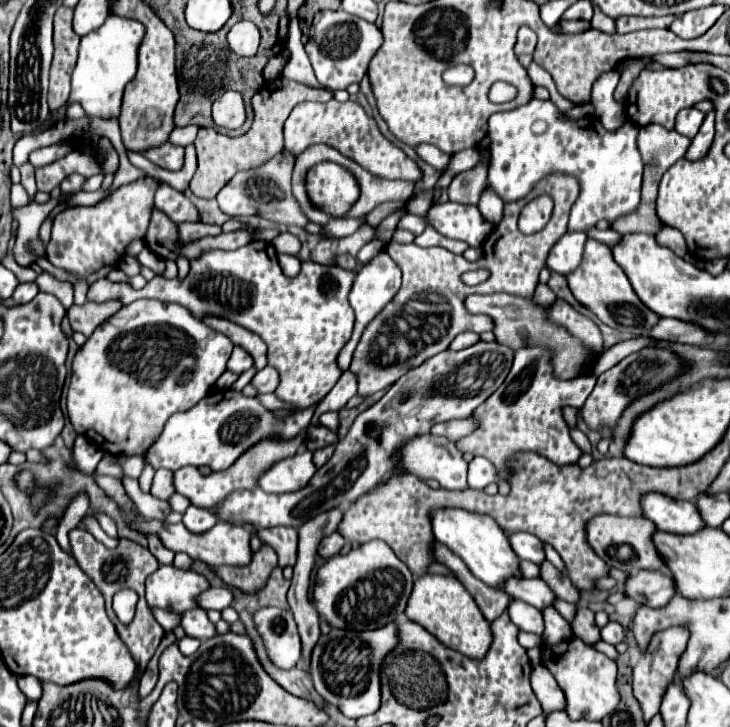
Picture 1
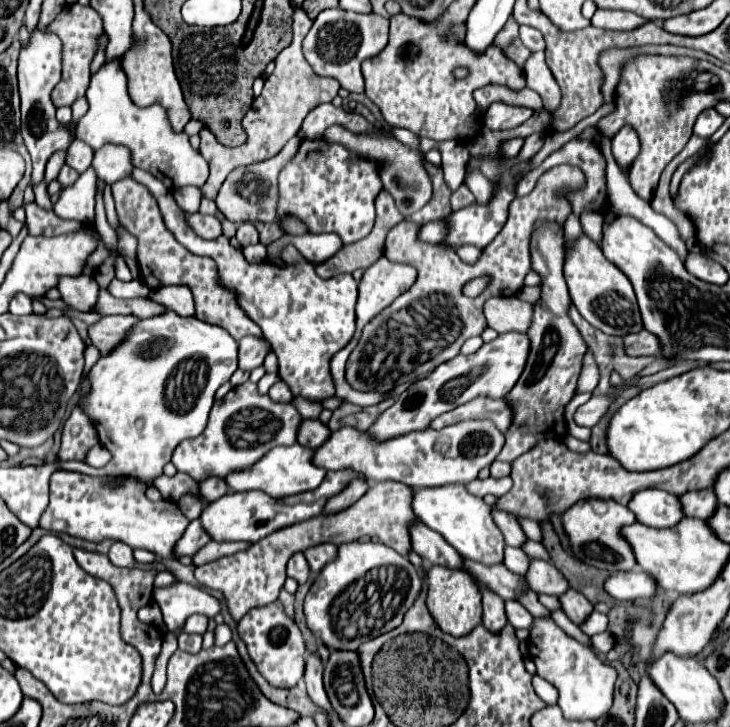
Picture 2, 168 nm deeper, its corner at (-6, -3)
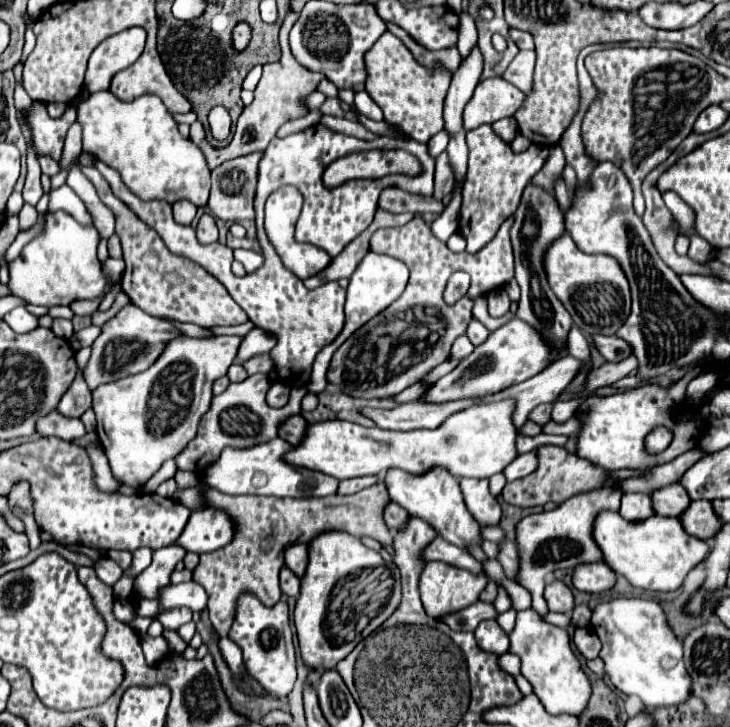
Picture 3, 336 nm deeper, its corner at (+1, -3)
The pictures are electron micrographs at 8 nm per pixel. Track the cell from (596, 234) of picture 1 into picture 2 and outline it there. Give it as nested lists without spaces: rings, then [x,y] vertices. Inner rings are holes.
[[[585,212],[581,216],[581,226],[583,226],[583,232],[597,244],[601,244],[603,240],[603,226],[601,226],[601,220],[603,216],[597,214],[597,212]]]

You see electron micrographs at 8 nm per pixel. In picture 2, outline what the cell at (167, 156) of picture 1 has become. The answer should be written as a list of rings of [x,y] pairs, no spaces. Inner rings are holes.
[[[113,58],[111,62],[103,62],[101,68],[91,74],[91,82],[87,88],[87,114],[77,122],[75,138],[89,144],[93,150],[99,150],[103,144],[123,144],[131,148],[133,164],[141,170],[151,172],[159,178],[169,190],[183,188],[183,186],[197,186],[205,184],[209,176],[209,166],[205,158],[195,152],[189,144],[189,136],[185,132],[173,132],[167,120],[167,114],[161,106],[139,108],[131,102],[127,94],[127,74],[123,72],[121,58]]]

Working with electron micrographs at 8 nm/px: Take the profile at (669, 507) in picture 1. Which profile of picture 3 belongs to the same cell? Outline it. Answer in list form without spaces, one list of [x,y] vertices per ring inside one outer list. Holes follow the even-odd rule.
[[[626,492],[622,496],[622,504],[620,504],[618,512],[622,514],[622,518],[626,518],[630,522],[644,520],[644,518],[654,514],[648,494],[630,494],[630,492]]]

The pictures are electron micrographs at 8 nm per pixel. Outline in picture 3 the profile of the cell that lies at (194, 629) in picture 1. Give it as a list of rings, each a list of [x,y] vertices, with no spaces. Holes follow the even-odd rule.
[[[174,608],[174,610],[162,610],[160,614],[160,624],[168,630],[178,630],[182,624],[192,620],[192,612],[186,608]]]

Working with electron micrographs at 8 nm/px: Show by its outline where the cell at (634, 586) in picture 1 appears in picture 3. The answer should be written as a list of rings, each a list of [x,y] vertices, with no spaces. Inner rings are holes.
[[[604,562],[576,566],[572,574],[574,588],[582,592],[604,592],[612,588],[614,582],[616,582],[616,576]]]

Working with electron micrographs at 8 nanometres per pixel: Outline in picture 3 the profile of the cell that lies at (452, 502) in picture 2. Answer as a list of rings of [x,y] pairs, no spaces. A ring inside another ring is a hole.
[[[436,466],[430,468],[422,474],[406,474],[398,468],[390,468],[384,476],[390,500],[398,502],[402,508],[406,508],[408,514],[414,514],[426,522],[430,522],[430,526],[434,526],[434,530],[438,534],[442,534],[444,540],[466,548],[466,544],[474,542],[478,544],[480,540],[480,524],[474,522],[472,514],[466,510],[460,486],[458,486],[458,478],[452,476],[448,470]]]

